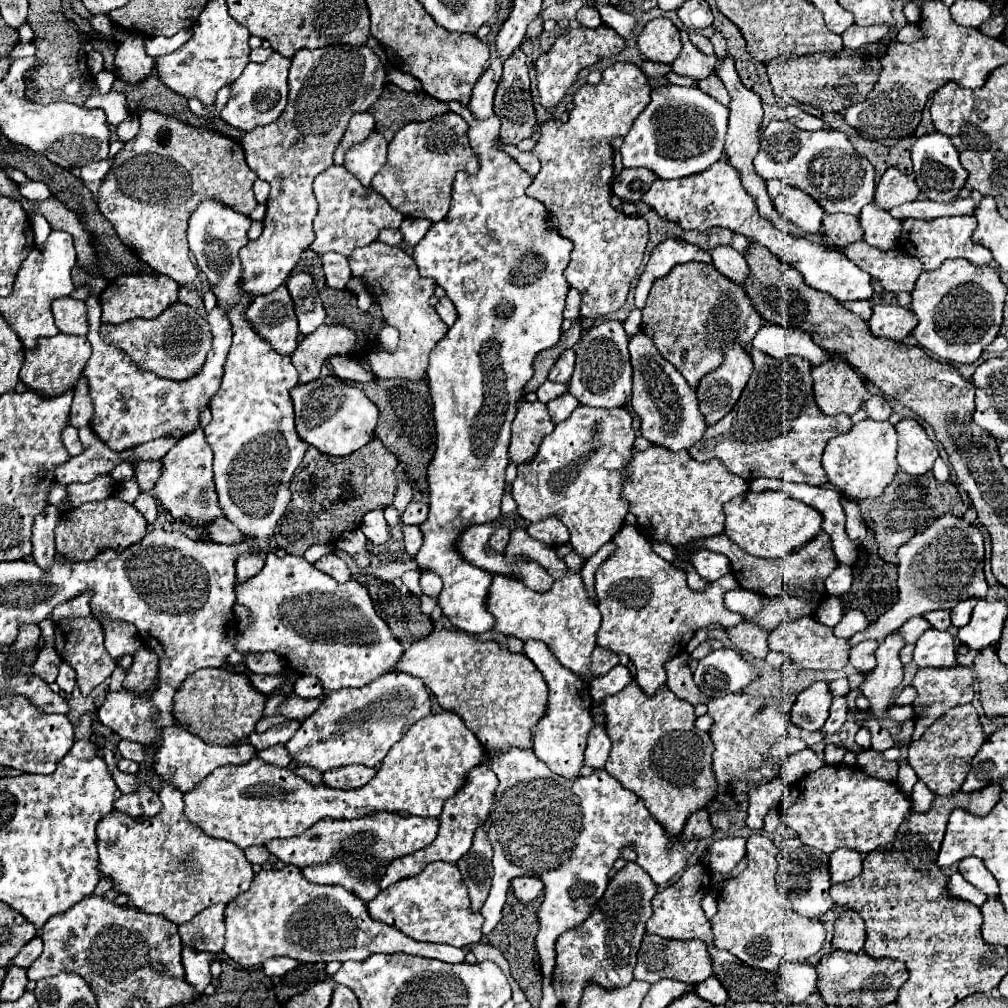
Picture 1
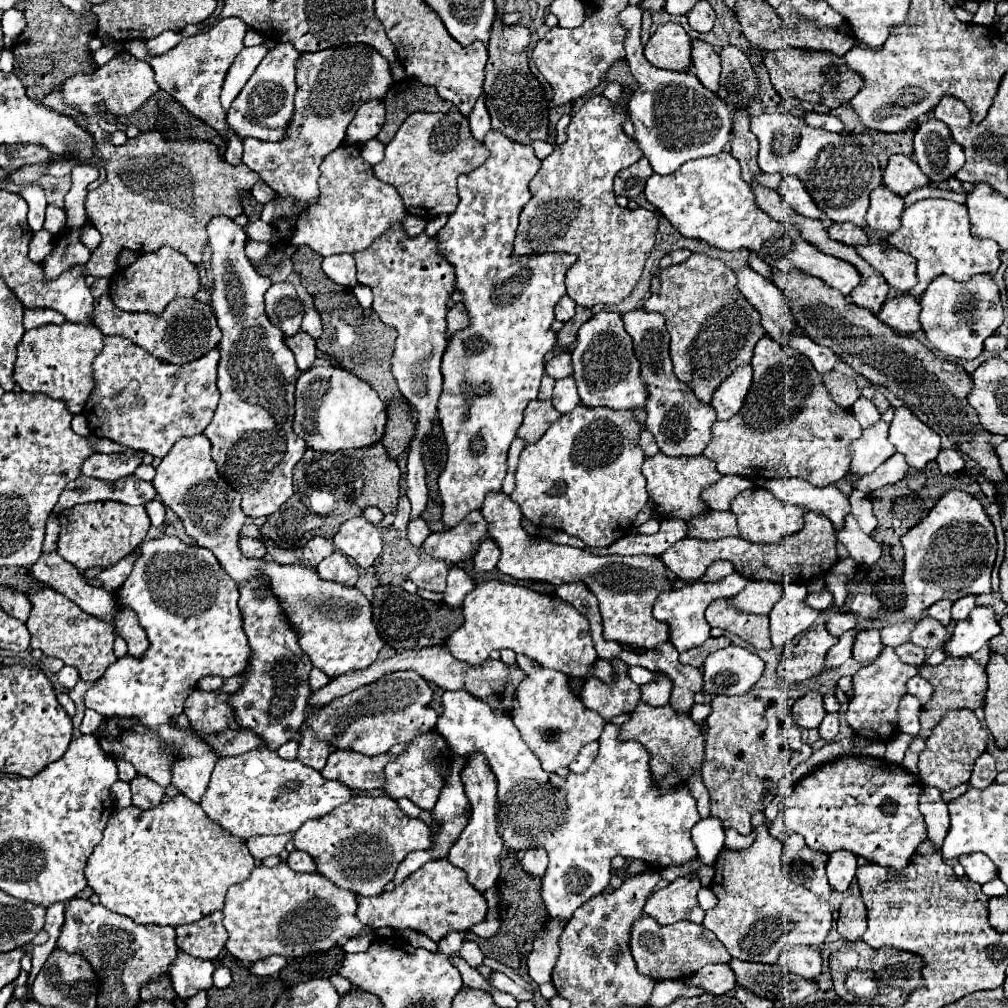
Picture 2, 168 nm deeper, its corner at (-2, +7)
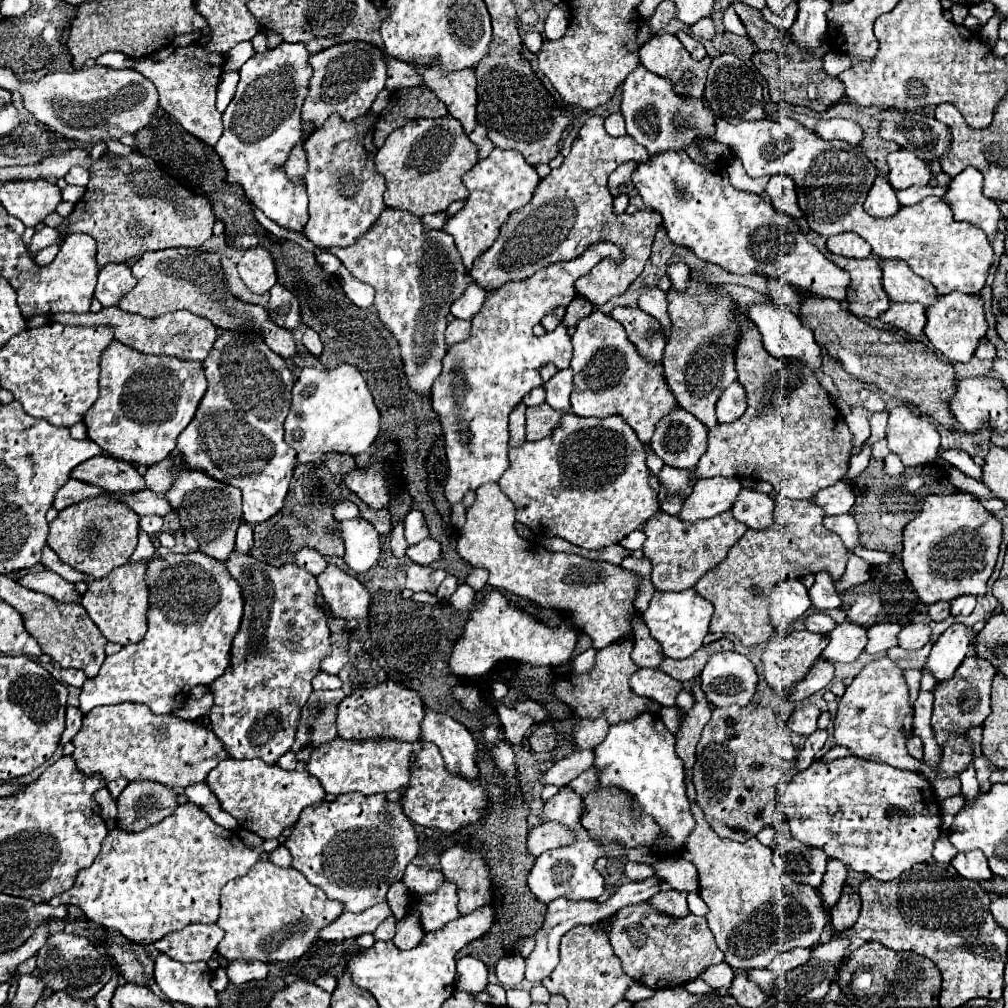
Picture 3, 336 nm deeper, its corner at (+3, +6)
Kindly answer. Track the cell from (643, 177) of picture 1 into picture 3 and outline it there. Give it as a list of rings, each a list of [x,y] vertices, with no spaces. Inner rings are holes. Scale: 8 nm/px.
[[[626,162],[626,164],[620,164],[608,178],[608,188],[610,188],[610,194],[612,196],[620,196],[620,194],[628,194],[634,190],[634,184],[630,180],[630,174],[636,170],[636,162]]]

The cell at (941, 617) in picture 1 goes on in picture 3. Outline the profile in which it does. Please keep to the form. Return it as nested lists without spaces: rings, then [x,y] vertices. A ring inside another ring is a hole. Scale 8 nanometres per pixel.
[[[936,602],[936,604],[932,604],[930,610],[928,610],[928,616],[934,622],[946,620],[950,616],[950,602]]]

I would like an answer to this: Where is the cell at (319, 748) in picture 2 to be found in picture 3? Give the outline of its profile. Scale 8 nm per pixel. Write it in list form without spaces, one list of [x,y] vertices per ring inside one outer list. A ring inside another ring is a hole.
[[[314,690],[302,708],[302,716],[296,730],[296,740],[292,752],[300,762],[306,762],[312,750],[328,740],[332,740],[336,730],[336,710],[346,698],[342,690]]]

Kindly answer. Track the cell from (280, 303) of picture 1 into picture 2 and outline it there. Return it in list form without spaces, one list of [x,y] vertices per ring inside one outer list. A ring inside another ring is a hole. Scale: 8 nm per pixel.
[[[289,281],[273,283],[267,289],[265,311],[269,321],[275,327],[279,327],[285,337],[293,337],[299,331],[299,325],[303,319],[303,303]]]

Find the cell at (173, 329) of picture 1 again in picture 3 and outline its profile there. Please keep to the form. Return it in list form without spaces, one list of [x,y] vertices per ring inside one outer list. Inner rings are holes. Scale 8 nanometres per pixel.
[[[112,306],[112,308],[102,308],[98,314],[94,314],[94,312],[54,314],[54,316],[50,316],[50,322],[58,322],[64,326],[108,324],[114,328],[116,340],[130,346],[130,348],[136,348],[136,350],[146,352],[146,354],[166,354],[166,356],[176,356],[180,360],[200,360],[200,362],[208,356],[208,352],[212,350],[212,346],[218,338],[218,332],[210,320],[194,316],[192,312],[186,312],[186,310],[162,314],[154,320],[148,320],[148,318],[138,316],[138,314],[128,314],[128,312],[122,312],[120,308]]]

